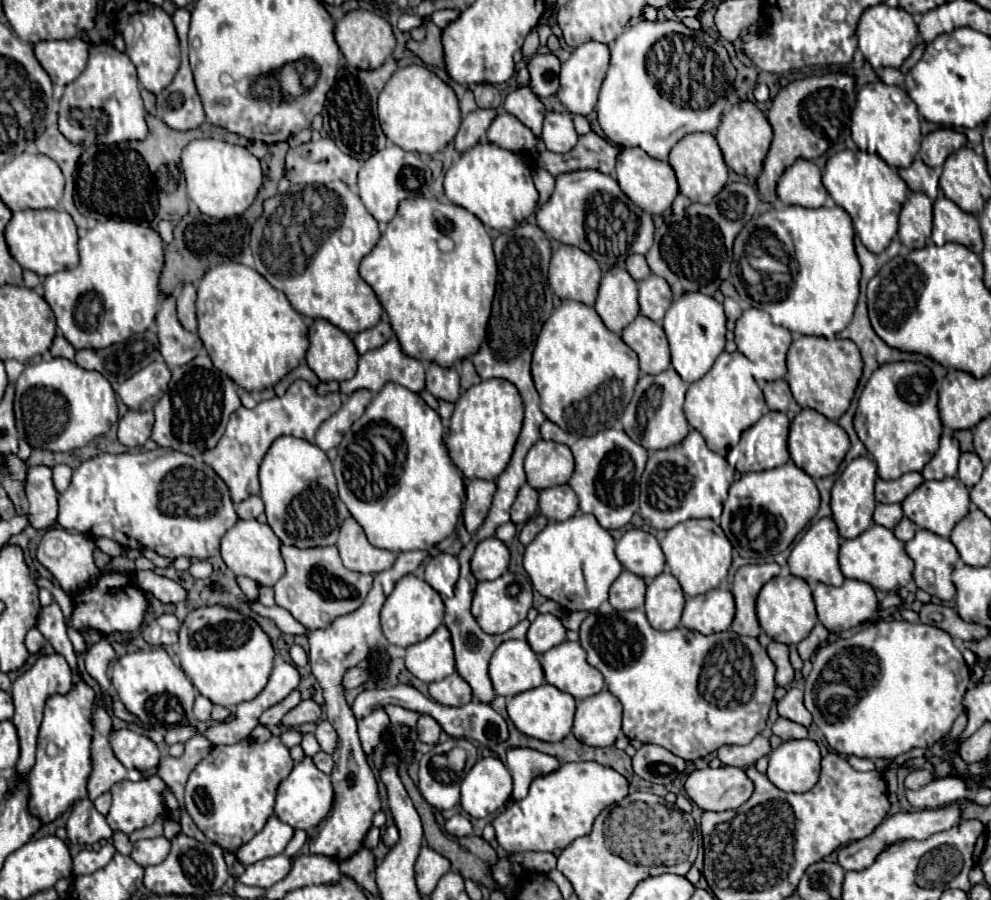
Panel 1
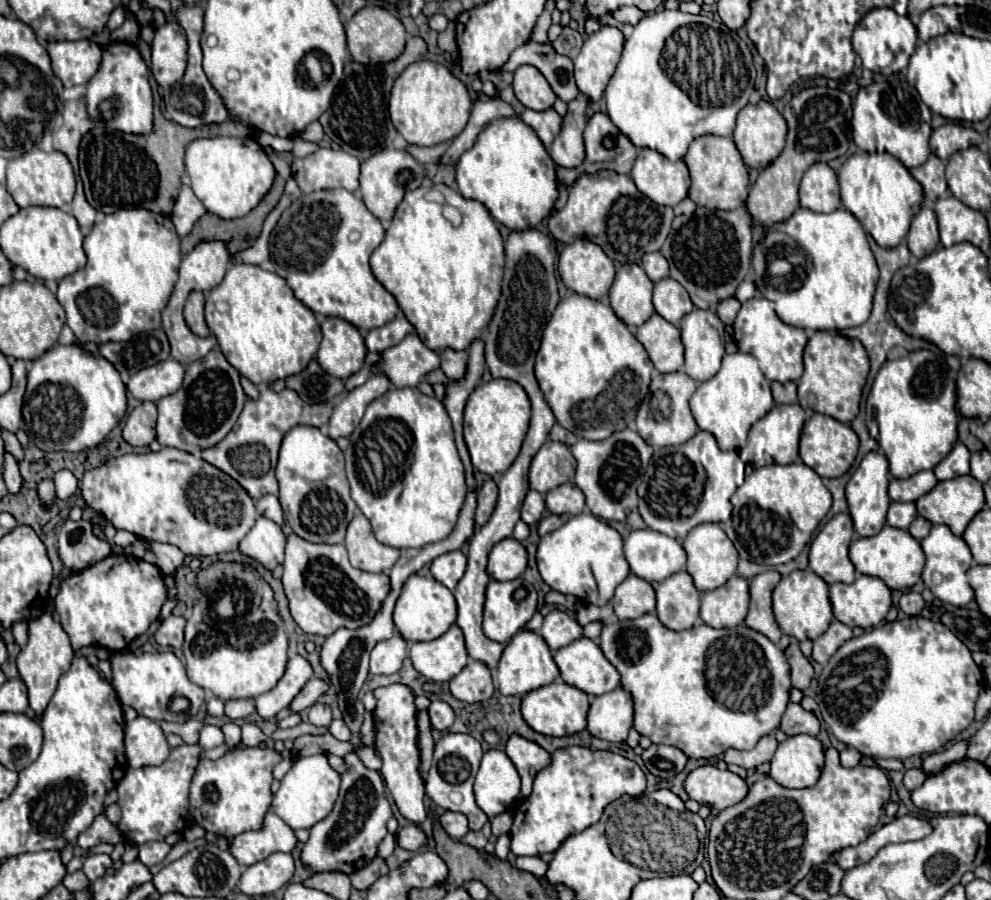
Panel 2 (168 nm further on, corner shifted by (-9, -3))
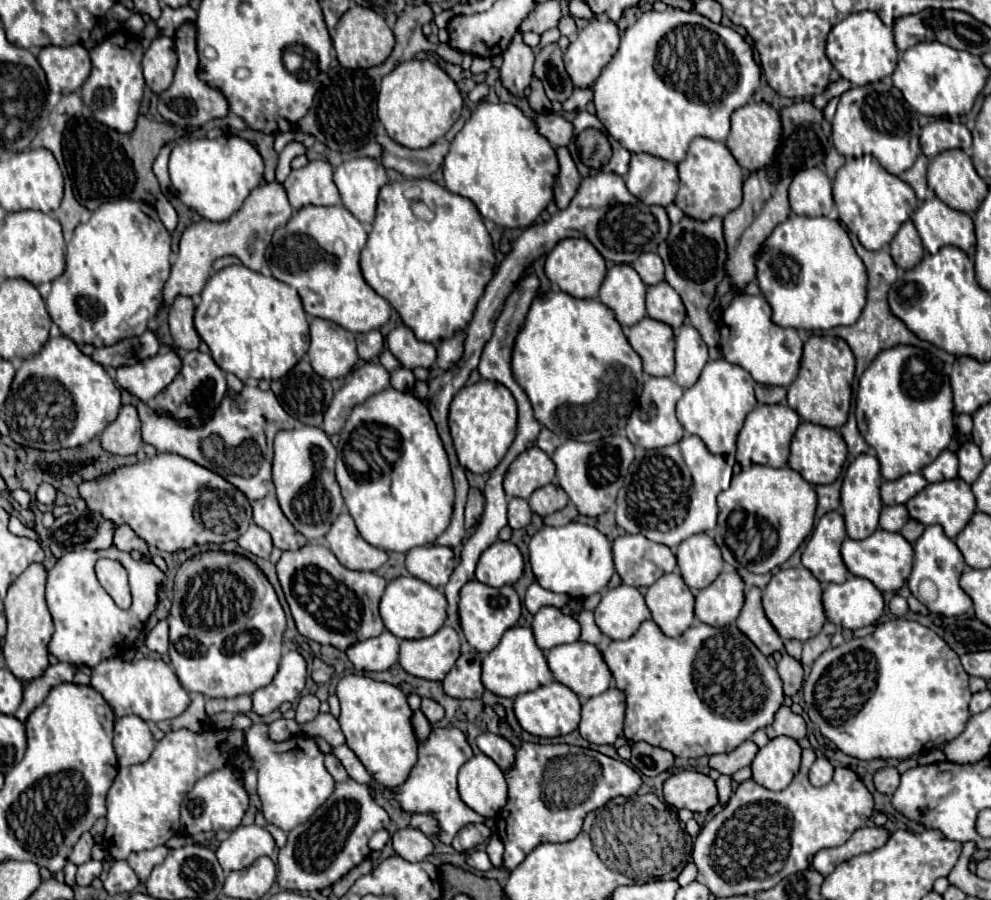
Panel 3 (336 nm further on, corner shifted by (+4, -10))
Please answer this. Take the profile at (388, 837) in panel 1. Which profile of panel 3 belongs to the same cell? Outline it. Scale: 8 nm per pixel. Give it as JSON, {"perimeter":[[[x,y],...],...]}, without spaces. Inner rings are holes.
{"perimeter":[[[407,827],[393,833],[393,851],[405,861],[423,861],[433,851],[433,843],[419,829]]]}

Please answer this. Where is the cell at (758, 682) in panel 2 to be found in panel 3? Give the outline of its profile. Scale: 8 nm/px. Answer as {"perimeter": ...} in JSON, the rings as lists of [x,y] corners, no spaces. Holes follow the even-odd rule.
{"perimeter":[[[643,621],[635,635],[611,641],[601,653],[611,669],[617,689],[627,697],[625,737],[633,743],[645,741],[667,749],[681,759],[731,753],[743,741],[749,741],[757,729],[771,725],[777,709],[783,705],[783,689],[777,669],[769,665],[767,657],[737,629],[735,623],[723,629],[699,623],[689,627],[681,637],[665,637],[653,621]]]}

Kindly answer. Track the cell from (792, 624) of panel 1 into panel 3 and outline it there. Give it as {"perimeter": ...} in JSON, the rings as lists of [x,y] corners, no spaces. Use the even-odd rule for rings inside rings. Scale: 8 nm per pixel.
{"perimeter":[[[803,565],[793,569],[781,569],[771,577],[767,589],[763,591],[763,609],[783,641],[807,641],[815,637],[825,623],[825,613],[821,605],[821,585]]]}

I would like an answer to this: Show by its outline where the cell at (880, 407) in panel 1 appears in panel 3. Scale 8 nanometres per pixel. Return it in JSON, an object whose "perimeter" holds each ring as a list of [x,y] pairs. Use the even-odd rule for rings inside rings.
{"perimeter":[[[897,345],[875,357],[875,361],[865,369],[859,379],[857,391],[857,425],[865,441],[877,451],[881,463],[881,477],[885,481],[899,479],[907,473],[919,473],[935,457],[949,447],[955,435],[953,423],[953,397],[949,387],[949,377],[941,359],[935,359],[935,365],[925,357],[925,351],[911,345]]]}

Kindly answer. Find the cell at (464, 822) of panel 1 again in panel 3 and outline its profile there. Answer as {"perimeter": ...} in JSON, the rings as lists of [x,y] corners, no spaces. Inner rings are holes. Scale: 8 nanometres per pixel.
{"perimeter":[[[413,813],[413,817],[411,817],[411,827],[423,831],[427,837],[437,837],[437,835],[439,835],[439,823],[437,823],[431,815]]]}

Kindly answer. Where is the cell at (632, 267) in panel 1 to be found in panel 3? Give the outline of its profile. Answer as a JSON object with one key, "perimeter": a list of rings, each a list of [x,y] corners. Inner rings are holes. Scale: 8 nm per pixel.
{"perimeter":[[[643,253],[643,257],[633,263],[633,269],[643,277],[645,285],[657,285],[663,281],[663,261],[657,253]]]}

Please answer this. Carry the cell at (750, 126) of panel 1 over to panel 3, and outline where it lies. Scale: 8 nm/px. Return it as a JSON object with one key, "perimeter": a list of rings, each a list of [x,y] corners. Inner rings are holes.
{"perimeter":[[[747,103],[731,115],[731,133],[725,141],[725,145],[743,169],[757,171],[771,161],[771,157],[779,145],[779,137],[781,137],[779,113],[773,107],[769,107],[767,103]]]}

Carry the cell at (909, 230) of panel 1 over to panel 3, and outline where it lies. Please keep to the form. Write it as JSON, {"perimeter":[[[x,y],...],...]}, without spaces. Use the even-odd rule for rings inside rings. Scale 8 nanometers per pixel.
{"perimeter":[[[905,221],[897,235],[891,241],[891,257],[897,267],[911,269],[923,257],[923,243],[921,237],[911,221]]]}

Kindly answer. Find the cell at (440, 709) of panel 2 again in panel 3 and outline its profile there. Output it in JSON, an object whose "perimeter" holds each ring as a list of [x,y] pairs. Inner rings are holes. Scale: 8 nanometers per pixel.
{"perimeter":[[[423,699],[423,703],[421,703],[421,711],[423,711],[423,715],[431,721],[431,725],[435,725],[437,721],[441,721],[443,715],[445,715],[443,707],[441,707],[439,703],[435,703],[433,699]]]}

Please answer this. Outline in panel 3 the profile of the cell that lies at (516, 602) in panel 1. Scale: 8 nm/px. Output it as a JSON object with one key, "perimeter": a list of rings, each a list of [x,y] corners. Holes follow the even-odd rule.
{"perimeter":[[[473,579],[461,589],[461,601],[459,601],[461,629],[463,629],[463,635],[469,641],[469,645],[481,653],[489,653],[493,647],[497,647],[503,633],[507,629],[515,627],[519,617],[521,617],[521,601],[511,585],[505,585],[501,589],[493,589],[489,585],[479,583],[477,579]],[[499,597],[503,597],[501,599],[503,603],[499,601]]]}

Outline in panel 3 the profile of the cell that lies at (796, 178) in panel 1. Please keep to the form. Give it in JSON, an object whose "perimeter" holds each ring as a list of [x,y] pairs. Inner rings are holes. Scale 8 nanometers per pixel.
{"perimeter":[[[805,169],[799,171],[789,187],[789,201],[791,209],[797,215],[807,217],[819,217],[831,213],[833,209],[833,197],[831,197],[831,179],[823,175],[821,169]]]}

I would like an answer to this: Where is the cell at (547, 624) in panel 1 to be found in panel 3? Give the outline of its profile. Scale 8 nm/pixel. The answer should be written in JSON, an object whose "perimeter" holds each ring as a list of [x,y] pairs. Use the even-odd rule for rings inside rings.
{"perimeter":[[[541,607],[533,617],[533,635],[539,649],[549,651],[555,645],[575,643],[579,639],[579,623],[571,615],[563,615],[557,607]]]}

